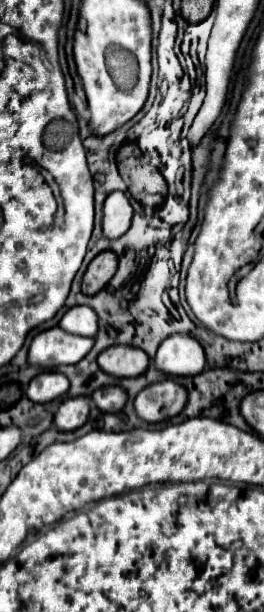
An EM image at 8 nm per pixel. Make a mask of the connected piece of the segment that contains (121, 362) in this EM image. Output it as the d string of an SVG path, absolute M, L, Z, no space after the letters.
M112 345L98 357L98 365L114 377L136 377L148 369L146 351L130 345Z

